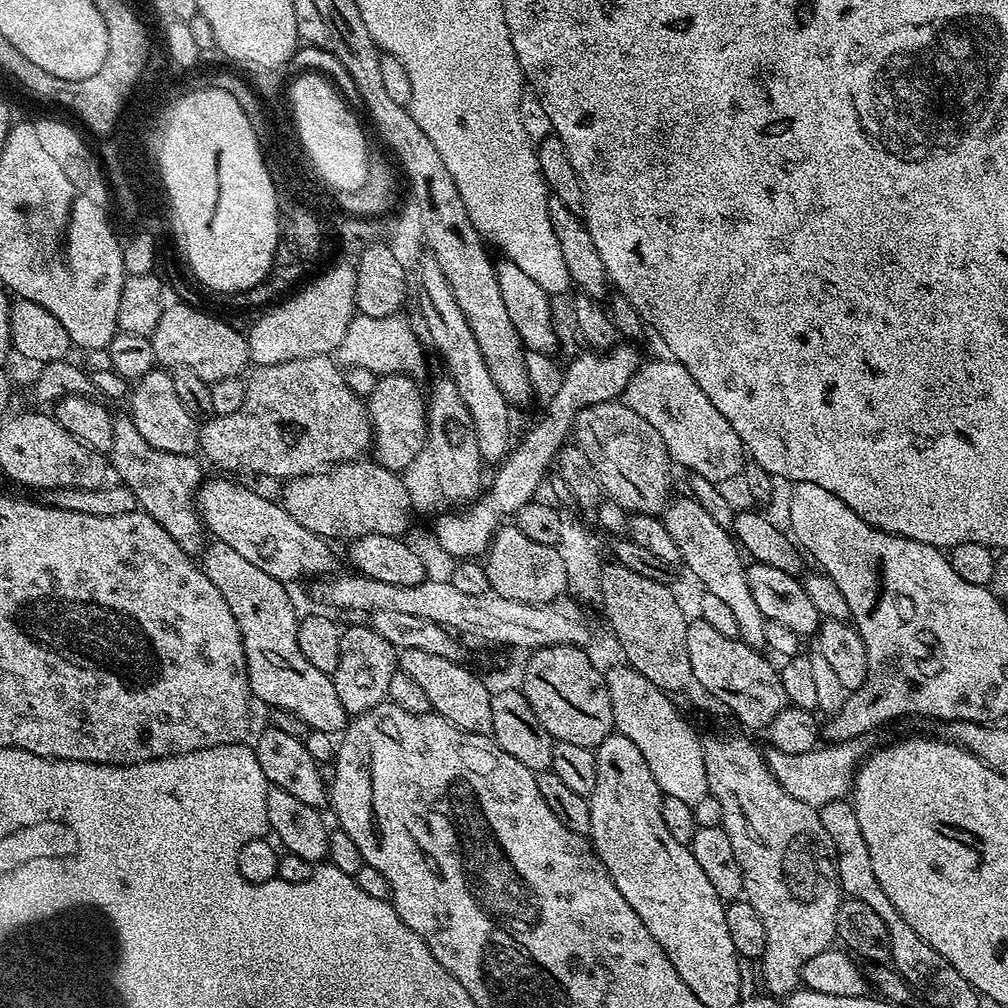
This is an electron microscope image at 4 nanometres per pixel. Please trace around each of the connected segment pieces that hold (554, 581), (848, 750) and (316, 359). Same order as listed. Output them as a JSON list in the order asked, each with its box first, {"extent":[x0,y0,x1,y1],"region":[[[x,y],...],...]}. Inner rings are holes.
[{"extent":[484,522,568,604],"region":[[[512,522],[496,529],[486,551],[484,569],[488,575],[489,589],[495,595],[514,602],[554,604],[563,597],[560,595],[568,592],[566,566],[559,557],[558,548],[542,546],[542,542],[526,538],[526,534],[522,534],[522,530],[518,530]]]},{"extent":[764,738,869,810],"region":[[[864,738],[841,740],[829,743],[829,748],[812,748],[806,754],[782,754],[782,750],[769,747],[764,752],[764,761],[782,786],[782,790],[786,790],[786,794],[818,810],[830,802],[845,799],[853,791],[856,773],[869,751],[868,742]]]},{"extent":[199,355,372,478],"region":[[[331,355],[307,356],[297,360],[287,360],[281,364],[265,364],[255,369],[257,372],[252,377],[247,377],[246,400],[235,414],[226,414],[225,416],[212,416],[203,421],[200,428],[199,451],[208,455],[208,460],[212,464],[217,464],[220,468],[225,468],[228,472],[239,474],[241,472],[257,472],[258,474],[270,474],[281,478],[291,478],[294,476],[306,476],[309,472],[319,472],[327,469],[329,466],[335,466],[345,462],[355,461],[363,457],[369,451],[372,442],[372,422],[368,418],[368,410],[365,401],[359,396],[355,396],[346,386],[344,373],[338,367],[337,361]]]}]

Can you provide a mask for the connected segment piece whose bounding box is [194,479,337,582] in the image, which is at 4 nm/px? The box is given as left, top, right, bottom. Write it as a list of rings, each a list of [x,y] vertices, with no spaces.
[[[205,479],[196,490],[194,508],[219,543],[238,550],[246,562],[254,562],[258,570],[266,570],[276,580],[289,582],[299,576],[324,578],[337,571],[336,556],[328,549],[329,541],[306,530],[306,526],[298,526],[277,501],[250,494],[239,482]]]

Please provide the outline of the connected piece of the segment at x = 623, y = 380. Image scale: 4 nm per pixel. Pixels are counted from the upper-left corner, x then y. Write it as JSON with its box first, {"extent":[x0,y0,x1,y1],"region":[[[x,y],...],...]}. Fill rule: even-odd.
{"extent":[490,343,642,512],"region":[[[617,343],[616,347],[609,350],[609,352],[594,352],[591,350],[584,350],[581,356],[576,356],[568,364],[568,369],[559,377],[560,385],[547,397],[548,409],[544,412],[544,417],[541,418],[540,424],[536,424],[532,428],[532,433],[529,436],[524,436],[520,440],[520,445],[513,447],[509,451],[502,466],[497,470],[496,474],[491,477],[490,482],[496,486],[496,496],[500,496],[500,504],[492,504],[492,508],[496,508],[496,512],[500,512],[500,508],[513,508],[516,512],[523,504],[527,504],[529,500],[537,495],[536,491],[545,483],[546,477],[550,470],[548,467],[553,467],[554,461],[557,459],[561,448],[565,447],[567,436],[571,437],[574,432],[574,425],[576,423],[576,416],[579,412],[588,408],[592,404],[606,403],[608,401],[615,401],[623,390],[626,389],[627,383],[630,382],[632,375],[636,372],[642,364],[641,358],[636,357],[636,352],[632,348],[627,348],[627,343]]]}

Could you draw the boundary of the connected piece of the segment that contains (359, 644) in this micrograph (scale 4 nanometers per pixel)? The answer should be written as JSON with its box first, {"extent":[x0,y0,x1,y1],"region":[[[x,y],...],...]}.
{"extent":[332,623,398,714],"region":[[[367,623],[345,627],[340,634],[340,657],[332,676],[336,693],[348,714],[368,712],[387,697],[390,678],[398,671],[398,652]]]}

